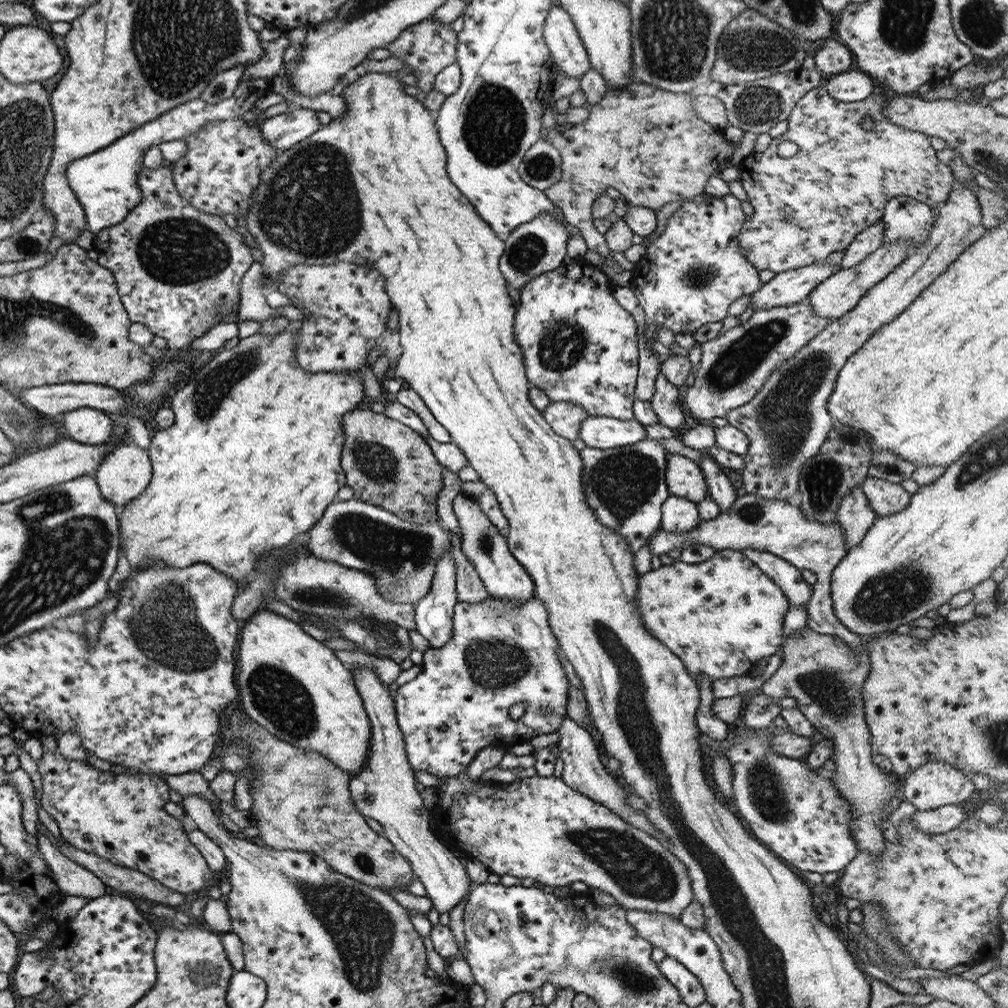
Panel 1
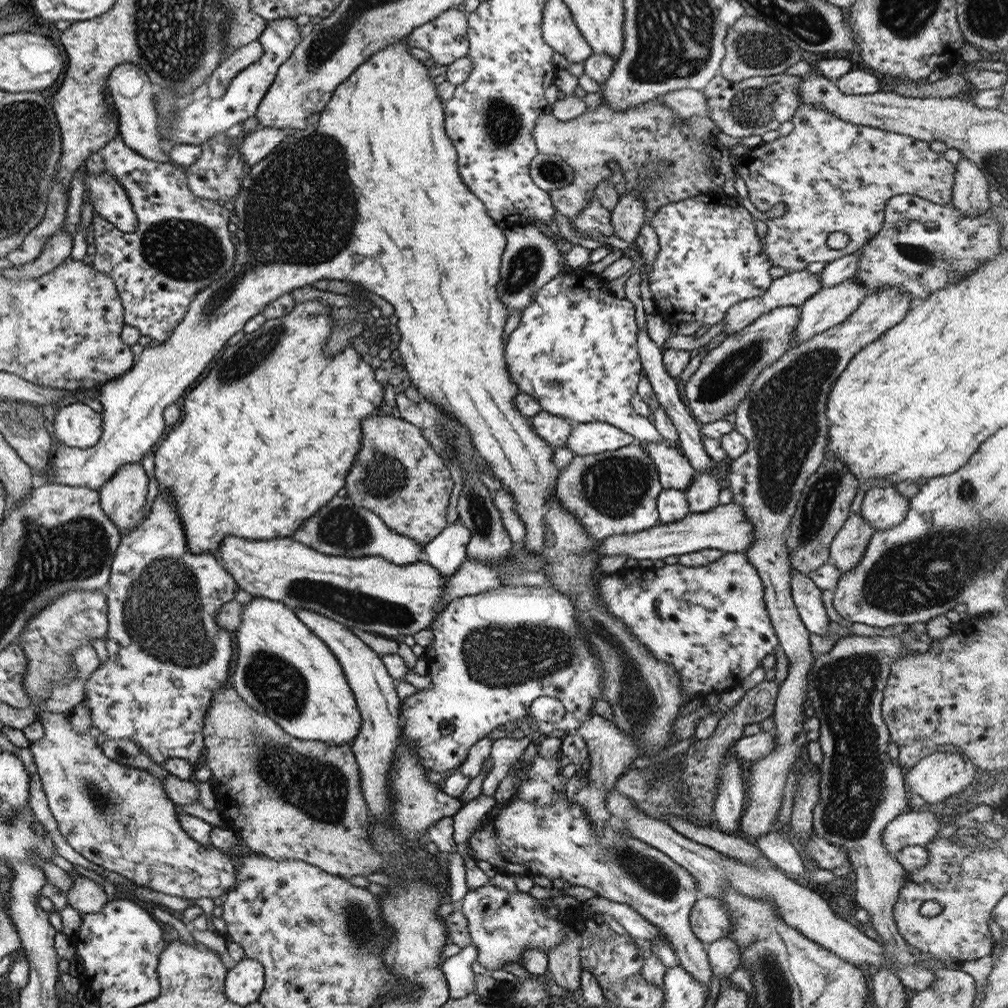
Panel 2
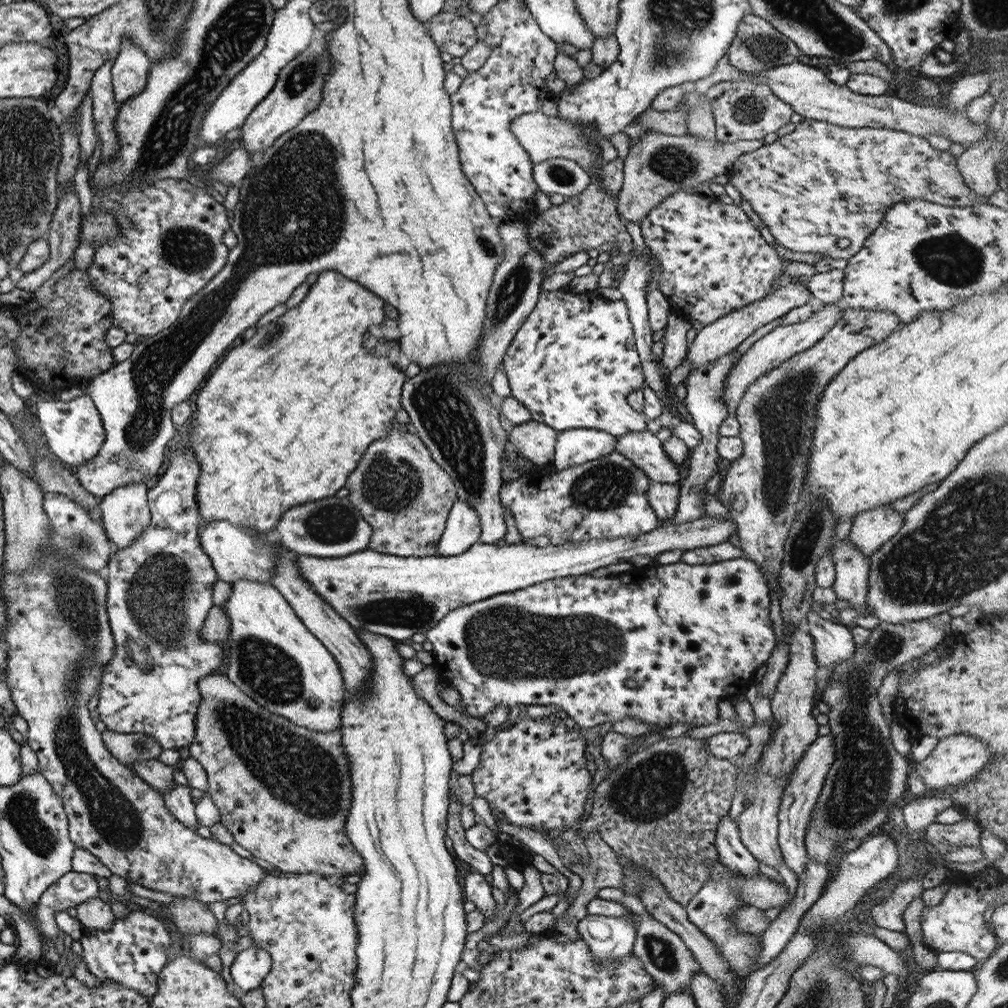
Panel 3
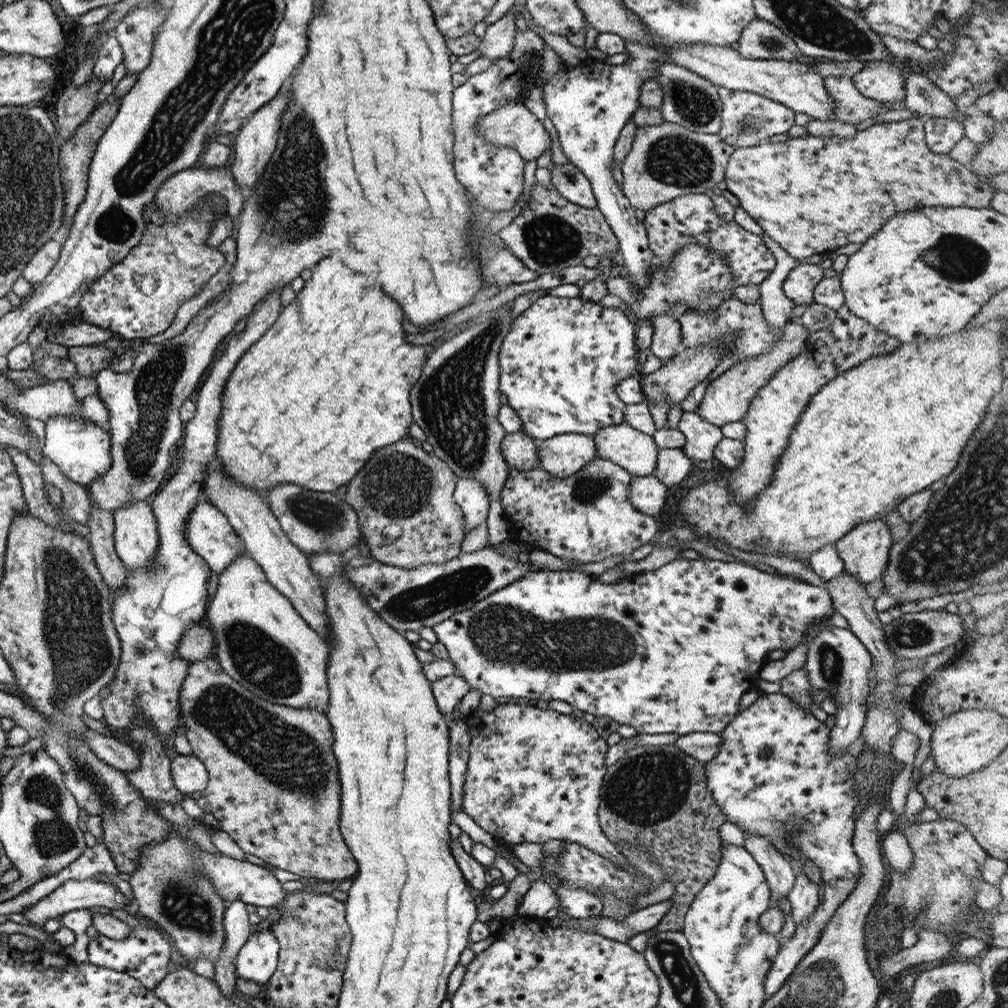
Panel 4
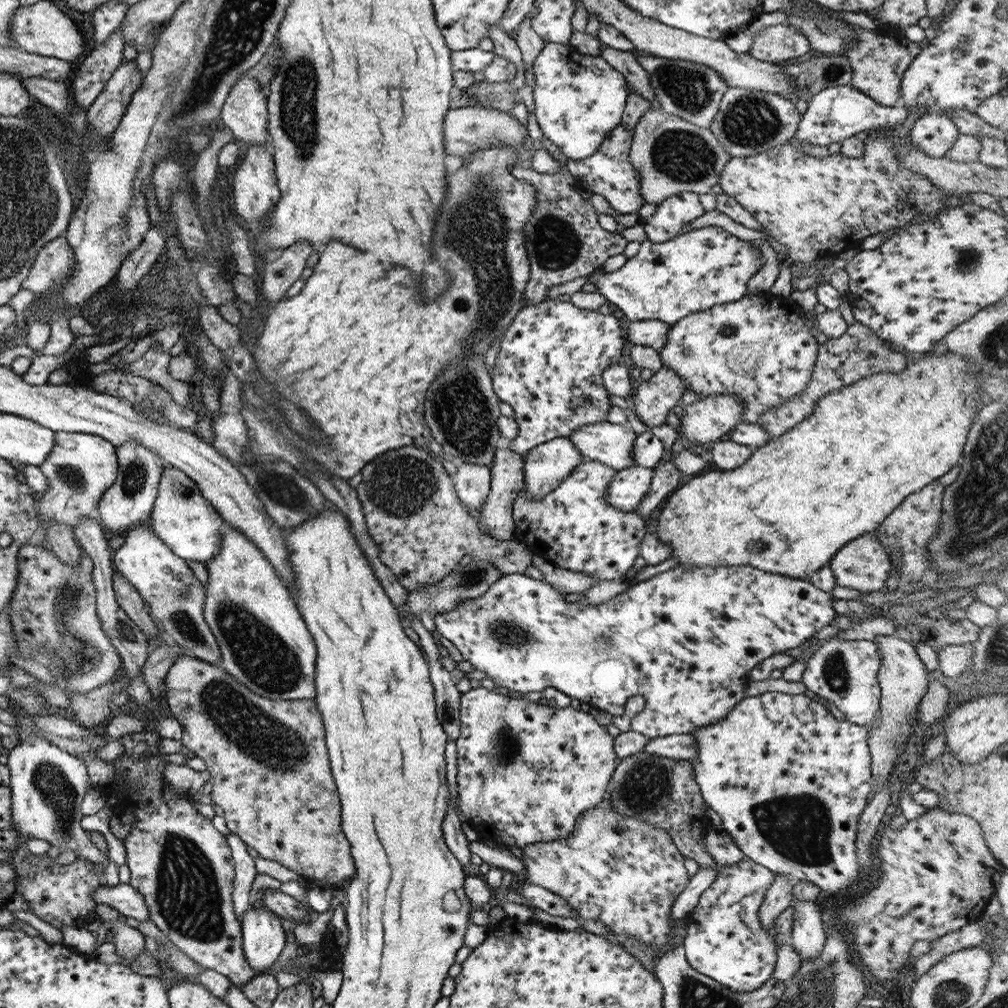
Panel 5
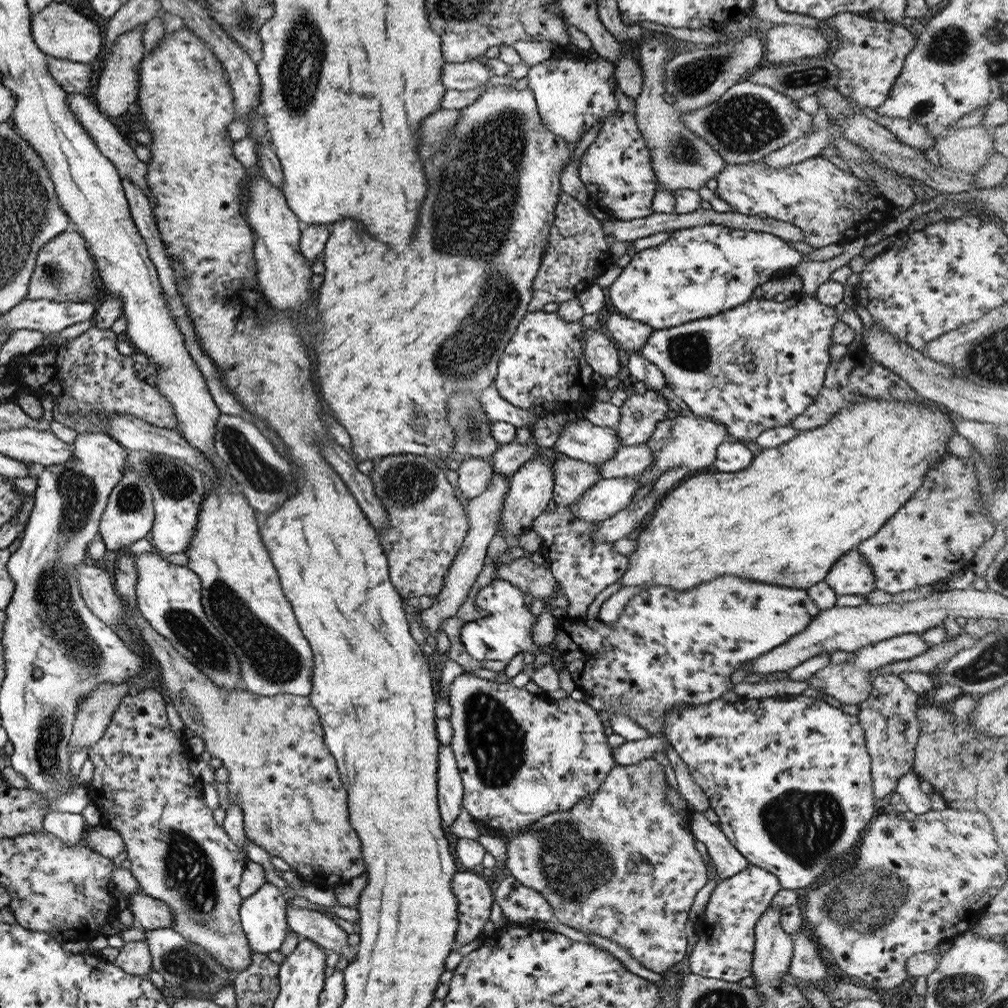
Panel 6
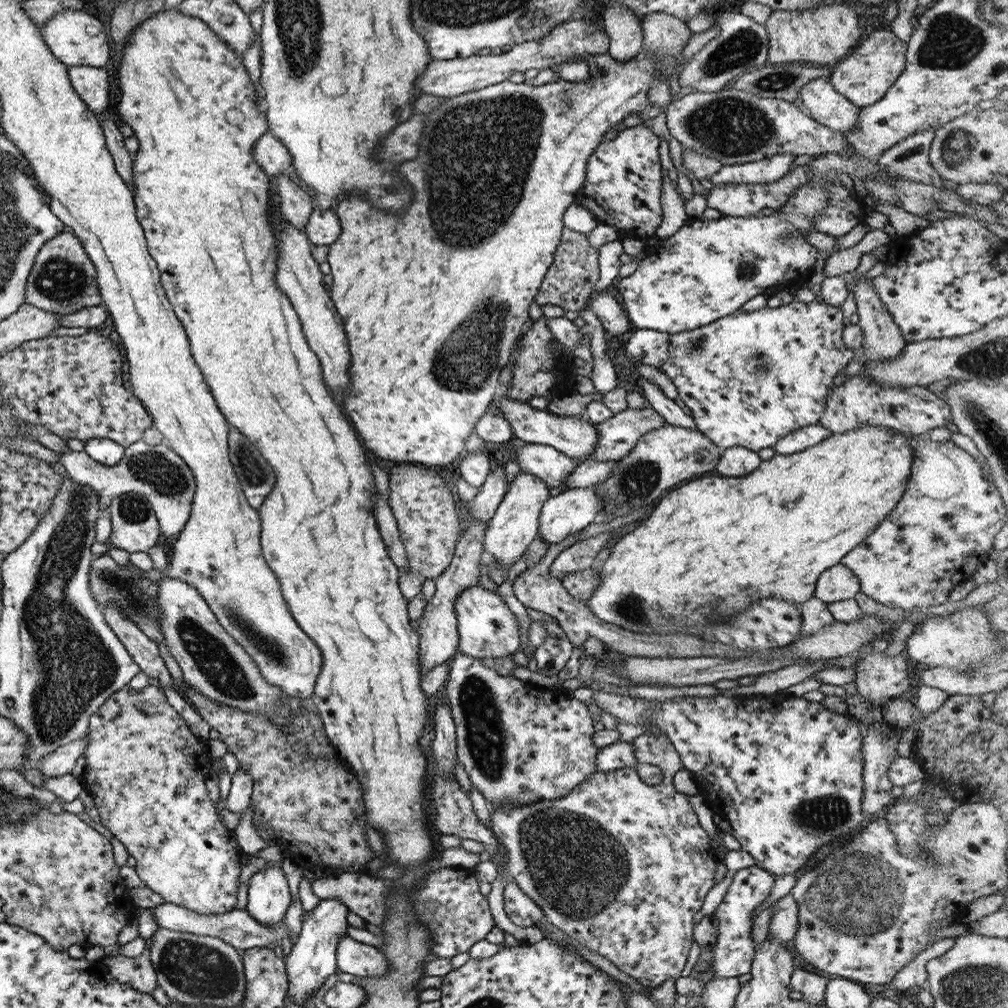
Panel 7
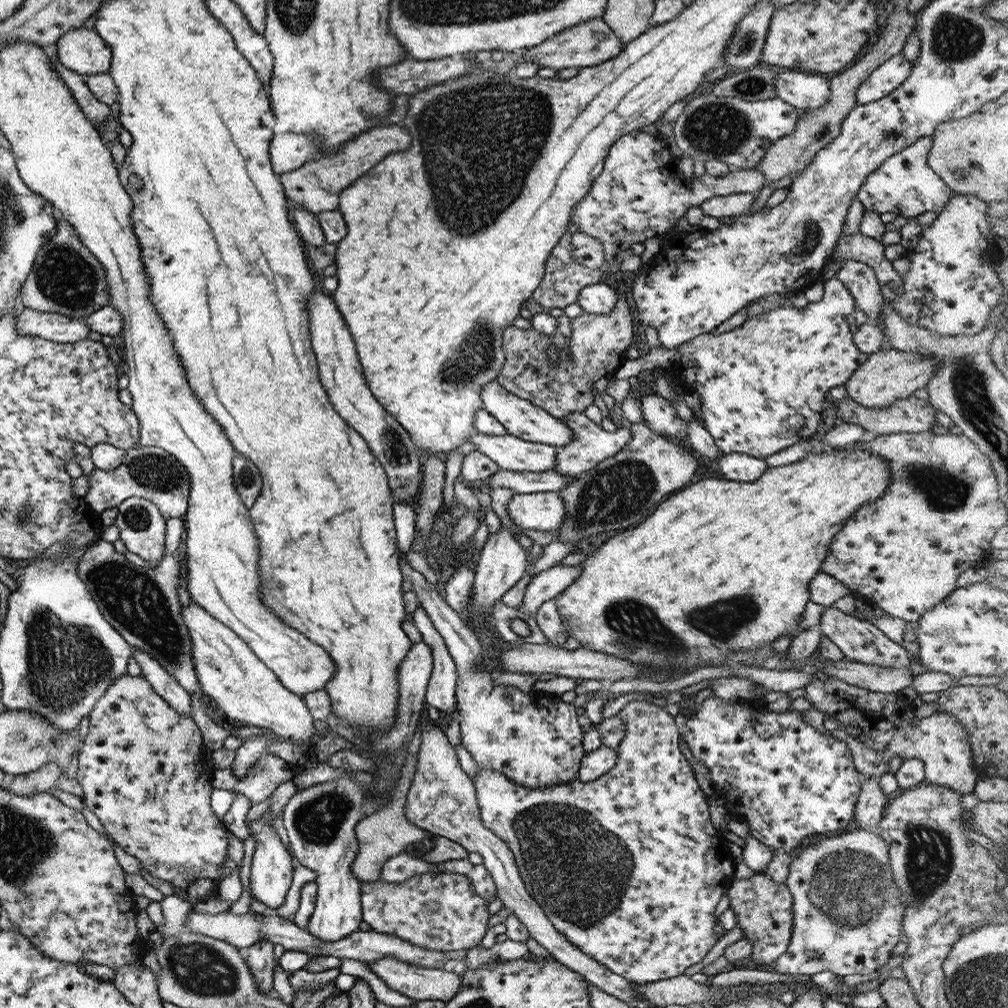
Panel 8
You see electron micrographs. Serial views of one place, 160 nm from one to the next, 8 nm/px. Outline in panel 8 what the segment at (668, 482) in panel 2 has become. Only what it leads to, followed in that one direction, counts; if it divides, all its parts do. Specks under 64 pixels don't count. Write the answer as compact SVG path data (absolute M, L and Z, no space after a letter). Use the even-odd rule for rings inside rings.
M496 379L486 382L480 388L480 399L482 409L498 420L505 427L505 430L515 438L557 448L569 441L572 442L572 430L569 430L565 423L561 423L559 419L547 414L542 408L531 404L531 402L511 394Z

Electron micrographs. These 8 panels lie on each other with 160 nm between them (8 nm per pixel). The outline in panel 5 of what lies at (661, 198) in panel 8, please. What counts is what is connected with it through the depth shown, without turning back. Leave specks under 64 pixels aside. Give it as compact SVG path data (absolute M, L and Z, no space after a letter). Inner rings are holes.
M850 85L828 87L808 100L807 108L800 115L793 138L796 138L800 144L827 146L863 131L900 129L904 127L903 122L907 113L905 106L890 107L877 104ZM619 122L605 135L597 152L593 152L589 158L566 160L566 169L577 180L576 185L592 194L601 194L609 206L621 214L635 214L644 203L639 190L639 173L627 158L631 141L632 132Z

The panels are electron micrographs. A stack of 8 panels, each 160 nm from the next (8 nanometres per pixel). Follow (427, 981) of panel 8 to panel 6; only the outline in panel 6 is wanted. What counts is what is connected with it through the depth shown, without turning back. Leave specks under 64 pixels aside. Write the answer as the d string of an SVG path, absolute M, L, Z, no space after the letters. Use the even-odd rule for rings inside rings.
M287 902L286 923L289 930L297 933L300 938L309 939L324 950L338 953L339 958L346 958L348 962L351 962L356 957L347 944L348 934L325 913L290 907Z

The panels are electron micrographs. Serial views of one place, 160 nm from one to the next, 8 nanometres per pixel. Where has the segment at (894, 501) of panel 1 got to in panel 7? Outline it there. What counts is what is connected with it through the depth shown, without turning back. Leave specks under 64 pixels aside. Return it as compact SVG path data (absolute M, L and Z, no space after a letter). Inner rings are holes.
M838 563L819 574L813 595L823 602L837 602L855 596L860 591L859 587L858 578L853 572Z

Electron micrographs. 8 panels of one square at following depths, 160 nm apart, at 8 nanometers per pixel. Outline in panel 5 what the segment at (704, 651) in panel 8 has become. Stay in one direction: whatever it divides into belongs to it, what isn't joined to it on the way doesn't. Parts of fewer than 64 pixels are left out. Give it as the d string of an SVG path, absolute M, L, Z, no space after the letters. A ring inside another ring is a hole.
M930 351L930 354L932 355L929 355L929 357L923 357L923 355L921 355L920 357L919 353L915 354L913 363L912 360L911 362L907 362L906 367L903 370L900 370L899 372L878 372L877 374L872 374L867 378L862 378L862 380L860 380L859 382L848 384L843 388L838 388L837 390L826 394L823 398L820 398L815 403L814 409L811 411L811 414L807 416L807 418L804 418L801 422L798 422L793 428L786 430L784 433L782 433L781 436L778 436L774 439L769 439L764 445L752 449L749 458L741 466L738 466L737 468L728 471L709 471L691 478L680 488L677 488L675 491L669 494L665 499L665 506L663 506L663 508L660 509L661 512L659 512L659 518L657 518L657 526L655 526L655 537L657 537L657 540L659 540L659 542L662 542L663 544L668 544L668 546L670 546L671 557L679 561L677 562L677 565L679 567L731 567L744 565L753 567L753 569L761 570L765 573L788 576L789 578L795 579L804 579L809 577L811 574L817 572L819 568L828 565L829 560L833 557L833 555L835 555L835 553L837 553L837 550L839 550L842 546L845 546L845 544L847 544L849 541L853 541L853 539L857 537L861 537L861 535L874 532L881 525L881 522L883 522L883 520L888 516L888 514L891 513L897 506L899 506L899 504L907 496L909 496L909 494L914 494L915 492L918 492L925 485L928 485L930 482L937 480L937 478L943 476L943 474L945 474L948 470L951 470L951 468L953 468L953 466L957 464L959 456L962 456L963 454L963 449L967 438L966 434L968 433L969 426L971 426L973 420L973 410L975 410L975 407L979 407L978 402L980 401L980 396L983 393L987 393L988 391L996 392L995 388L997 387L993 386L990 388L986 387L985 390L981 389L979 383L977 383L977 381L973 379L972 375L985 376L985 374L980 374L980 372L976 372L973 368L973 364L971 362L968 362L968 360L965 360L962 356L959 356L958 354L953 354L952 352L934 354L932 351Z

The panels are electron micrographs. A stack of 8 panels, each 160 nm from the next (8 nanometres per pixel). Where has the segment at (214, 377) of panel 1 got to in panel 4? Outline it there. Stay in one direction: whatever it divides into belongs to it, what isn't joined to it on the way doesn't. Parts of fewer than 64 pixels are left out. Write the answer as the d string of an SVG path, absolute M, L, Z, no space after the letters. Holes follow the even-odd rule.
M322 258L311 268L311 277L307 279L292 301L280 309L278 317L265 331L265 334L244 351L238 358L221 393L221 412L217 421L216 458L222 471L238 485L249 487L251 492L264 497L272 486L279 483L293 483L311 492L335 492L358 473L364 462L378 449L391 445L404 437L409 437L408 426L412 423L409 390L420 377L427 360L427 345L412 344L405 341L406 332L401 328L403 312L395 300L385 296L381 290L369 290L361 286L361 280L355 272L345 268L339 262Z

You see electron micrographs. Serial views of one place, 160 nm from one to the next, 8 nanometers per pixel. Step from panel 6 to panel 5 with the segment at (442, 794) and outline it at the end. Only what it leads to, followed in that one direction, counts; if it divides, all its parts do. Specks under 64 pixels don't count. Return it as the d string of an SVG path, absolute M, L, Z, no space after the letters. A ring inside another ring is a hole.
M449 797L445 816L441 823L442 835L449 852L453 854L462 866L469 867L470 850L468 849L468 841L461 831L460 823L462 818L456 813L453 806L454 800Z

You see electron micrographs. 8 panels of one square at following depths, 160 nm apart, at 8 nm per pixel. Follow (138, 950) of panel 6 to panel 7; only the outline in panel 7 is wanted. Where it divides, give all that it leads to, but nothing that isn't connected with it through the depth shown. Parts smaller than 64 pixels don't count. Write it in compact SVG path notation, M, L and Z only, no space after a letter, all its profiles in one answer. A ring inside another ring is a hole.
M145 949L133 958L123 955L103 957L103 963L117 982L129 985L139 993L150 994L157 986L153 966Z

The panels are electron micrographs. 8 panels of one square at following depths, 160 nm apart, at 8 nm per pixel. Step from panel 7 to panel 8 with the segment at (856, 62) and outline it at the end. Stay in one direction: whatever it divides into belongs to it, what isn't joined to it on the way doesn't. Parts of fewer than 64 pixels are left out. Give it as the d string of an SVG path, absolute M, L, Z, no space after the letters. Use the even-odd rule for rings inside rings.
M899 52L885 63L881 63L867 78L863 79L857 91L853 93L857 105L883 99L887 94L903 85L909 77L912 64Z

